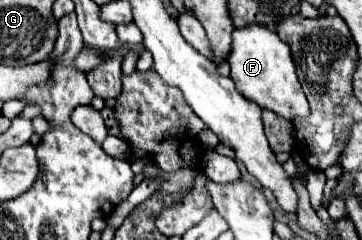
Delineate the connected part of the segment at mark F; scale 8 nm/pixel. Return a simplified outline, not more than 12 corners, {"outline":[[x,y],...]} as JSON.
{"outline":[[236,29],[228,63],[246,99],[294,121],[310,107],[290,47]]}

